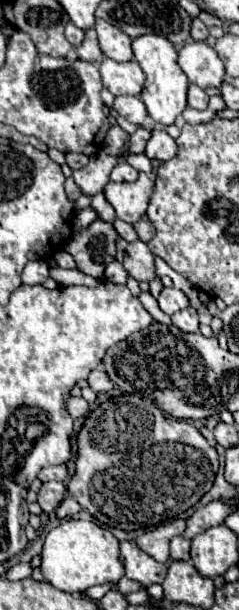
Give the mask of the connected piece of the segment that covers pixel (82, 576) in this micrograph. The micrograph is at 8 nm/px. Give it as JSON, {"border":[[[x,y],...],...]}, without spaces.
{"border":[[[68,519],[46,535],[42,549],[44,579],[56,589],[66,593],[84,593],[92,585],[102,585],[106,581],[120,581],[124,577],[124,563],[120,559],[120,541],[112,535],[108,527],[96,521]]]}

